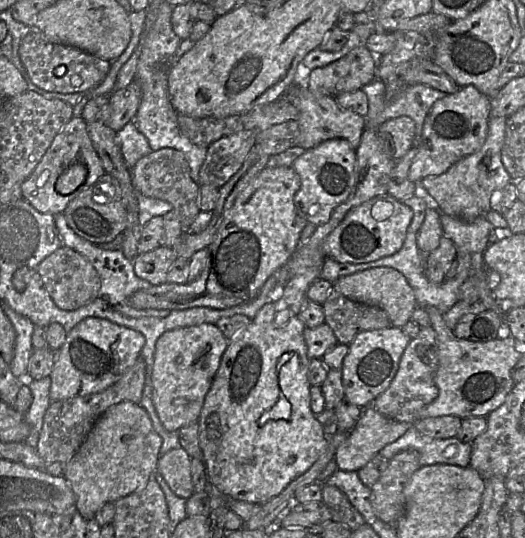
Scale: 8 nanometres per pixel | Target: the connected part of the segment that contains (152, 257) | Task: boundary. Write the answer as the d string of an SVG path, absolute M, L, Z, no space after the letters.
M160 245L152 251L138 254L133 260L135 274L152 285L167 282L167 273L177 254L172 247Z

